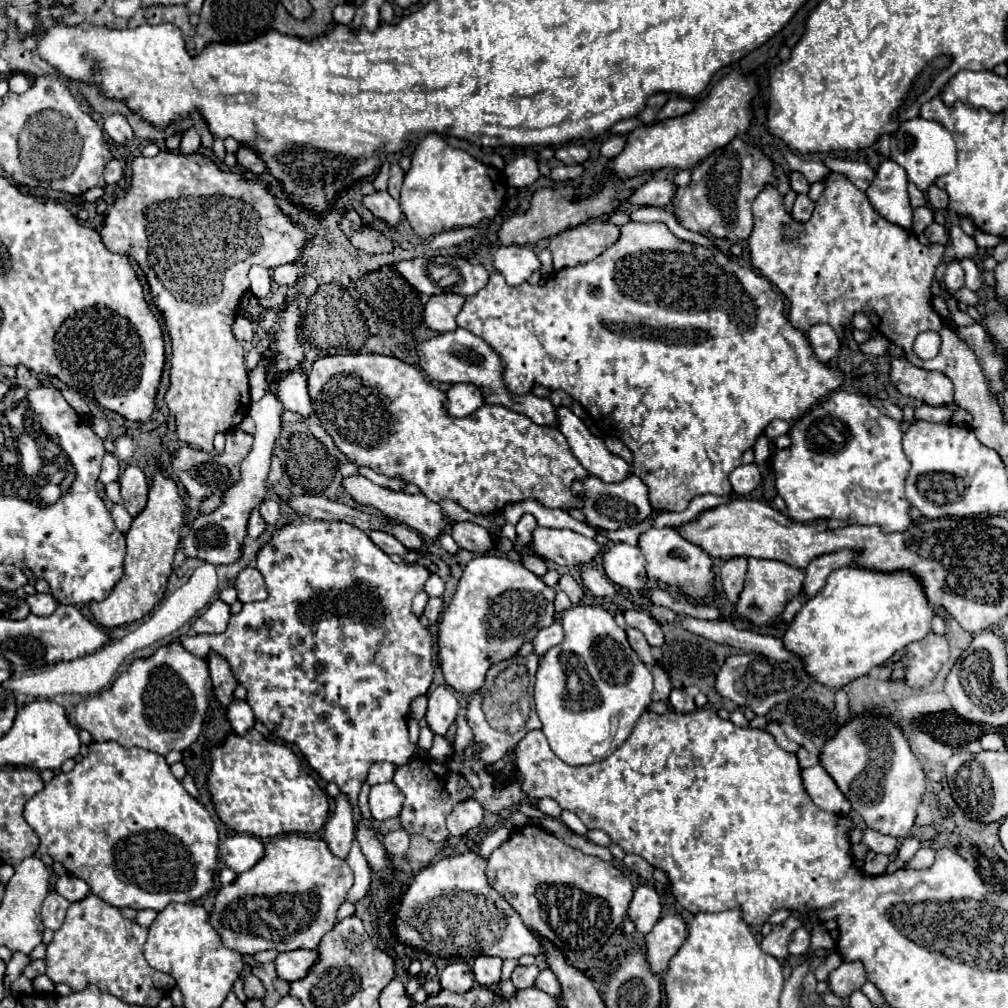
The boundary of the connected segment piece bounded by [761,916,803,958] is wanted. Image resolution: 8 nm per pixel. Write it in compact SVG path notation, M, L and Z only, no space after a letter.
M789 916L785 922L773 926L771 934L763 938L761 948L763 948L767 954L775 956L775 958L785 958L785 956L789 954L789 952L787 952L789 938L791 938L791 934L793 934L797 928L801 928L801 926L803 926L803 920L801 920L799 916Z

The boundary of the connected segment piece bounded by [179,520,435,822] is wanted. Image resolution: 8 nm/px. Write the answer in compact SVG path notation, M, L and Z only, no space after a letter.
M305 520L301 524L289 524L283 530L279 530L279 534L275 534L271 538L271 542L259 550L257 570L265 578L267 592L269 592L267 600L247 604L241 608L239 614L231 614L229 626L223 634L195 634L195 636L183 634L183 636L179 636L179 644L199 658L209 658L211 652L225 658L231 666L235 680L247 688L247 702L253 708L255 718L259 722L263 722L263 726L271 734L279 736L287 744L295 744L299 748L299 752L305 756L305 760L309 762L309 766L325 782L335 782L339 786L339 790L349 796L349 800L355 808L355 822L357 822L361 818L359 816L361 810L357 806L357 794L359 794L361 782L367 778L369 766L375 762L383 762L383 760L387 760L391 764L405 764L415 752L415 744L411 744L409 734L407 734L409 704L413 698L427 694L431 680L433 680L435 666L433 666L433 638L431 638L429 630L421 626L419 618L415 618L415 614L411 612L411 602L413 602L413 596L423 590L423 584L431 576L431 572L421 564L407 564L407 562L395 564L381 548L377 548L371 542L371 538L363 530L359 530L347 522L325 522L325 520Z

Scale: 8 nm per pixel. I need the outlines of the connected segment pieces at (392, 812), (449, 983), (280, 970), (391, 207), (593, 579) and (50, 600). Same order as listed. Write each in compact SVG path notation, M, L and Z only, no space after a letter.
M393 782L371 786L369 808L373 820L381 822L387 818L395 818L401 812L401 806L403 806L403 794Z
M457 960L451 962L441 974L439 974L439 984L443 990L455 992L455 994L463 994L469 992L473 988L473 972L469 968L467 962Z
M291 950L291 952L281 952L275 958L275 968L279 978L287 980L287 982L295 982L301 980L303 976L307 976L311 964L315 964L315 960L319 960L319 952L317 950Z
M387 190L383 192L373 192L371 196L363 196L363 204L381 220L385 220L387 224L391 226L397 226L399 224L399 218L401 218L401 208L399 208L399 202L393 200L389 196Z
M589 564L581 566L581 578L585 582L585 588L595 596L613 596L615 594L615 586Z
M35 594L35 596L27 596L27 604L31 608L33 614L39 616L49 616L55 612L57 608L57 600L51 594Z

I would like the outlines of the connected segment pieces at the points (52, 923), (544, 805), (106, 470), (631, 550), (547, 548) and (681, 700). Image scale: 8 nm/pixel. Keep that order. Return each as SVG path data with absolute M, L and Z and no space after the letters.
M51 892L45 902L43 902L43 908L41 908L41 916L43 916L43 924L45 928L51 928L51 930L57 930L63 920L65 920L65 912L69 908L69 902L59 896L57 892Z
M543 798L543 800L539 800L539 802L537 802L537 808L539 808L543 814L551 816L551 818L559 818L559 816L561 816L561 808L559 808L559 804L557 804L555 800L551 800L551 798Z
M105 454L99 482L109 484L109 482L115 482L115 480L119 480L119 462L117 462L117 458L113 454Z
M623 542L611 544L603 554L603 566L607 576L621 588L635 592L643 590L647 584L645 560L639 546L629 546Z
M541 526L533 532L533 548L535 554L545 560L567 568L587 564L601 552L601 544L593 538L585 538L573 530L551 530Z
M673 690L671 696L669 696L669 704L673 706L675 712L691 712L691 710L695 710L693 698L689 698L683 690Z

